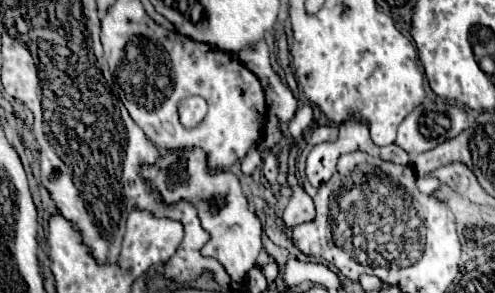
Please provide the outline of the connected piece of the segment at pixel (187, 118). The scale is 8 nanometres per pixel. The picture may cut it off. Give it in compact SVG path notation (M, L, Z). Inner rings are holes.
M201 97L185 99L185 103L181 103L181 111L179 111L181 123L185 127L195 127L205 117L205 111L207 111L207 103Z

